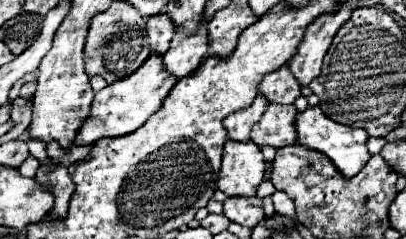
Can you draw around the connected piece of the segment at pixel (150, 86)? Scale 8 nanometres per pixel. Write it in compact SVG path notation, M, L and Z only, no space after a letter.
M151 54L135 74L131 74L95 94L91 114L87 116L83 128L79 128L75 144L85 146L85 144L97 142L99 138L117 138L117 136L135 132L137 128L141 128L143 122L147 122L147 118L151 114L155 114L161 108L163 100L167 98L167 94L175 86L175 82L177 80L171 74L167 74L167 70L163 70L161 56Z

